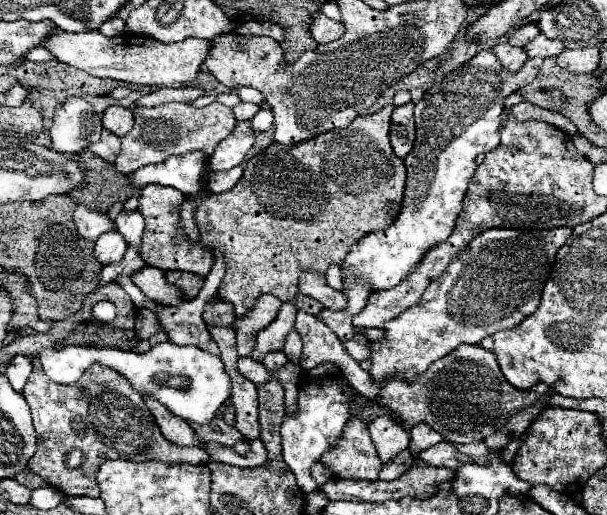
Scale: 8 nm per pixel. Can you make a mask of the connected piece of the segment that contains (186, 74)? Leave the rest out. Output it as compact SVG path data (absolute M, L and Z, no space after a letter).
M53 31L43 43L49 53L61 63L73 65L87 71L93 77L115 79L129 85L151 85L151 87L183 87L193 83L199 73L199 67L209 53L211 41L205 39L187 39L183 43L161 43L151 37L141 35L117 35L105 37L99 31L85 33L67 33Z

